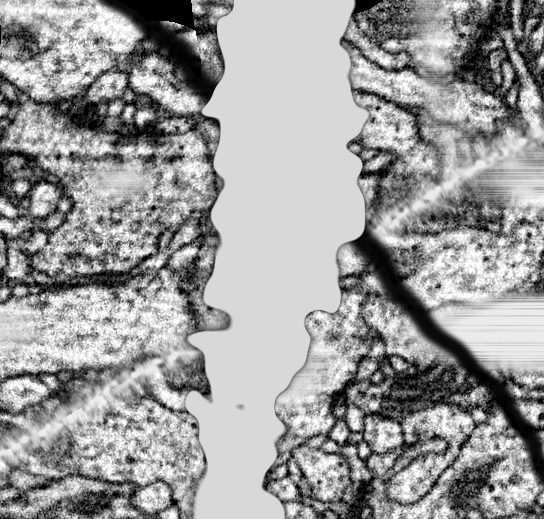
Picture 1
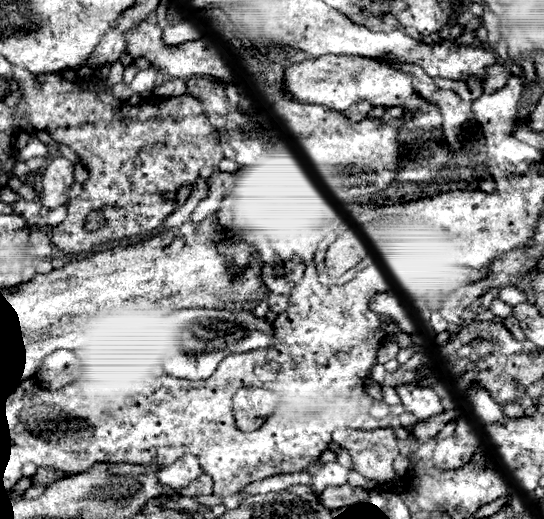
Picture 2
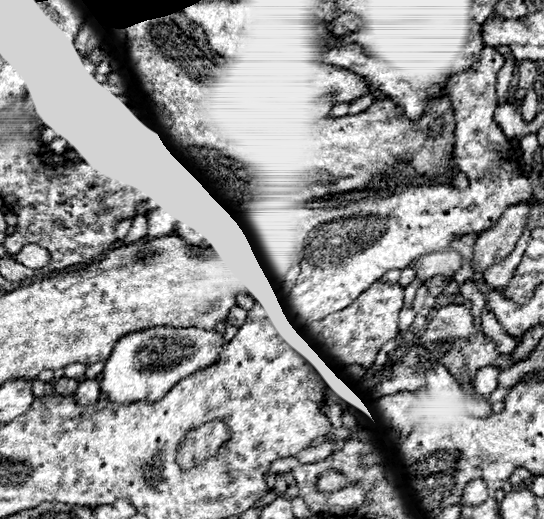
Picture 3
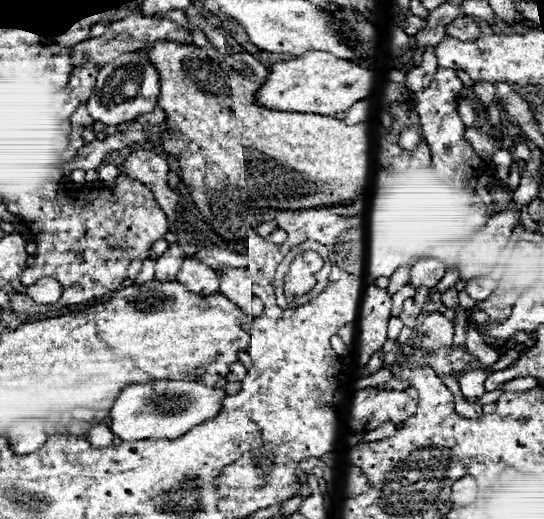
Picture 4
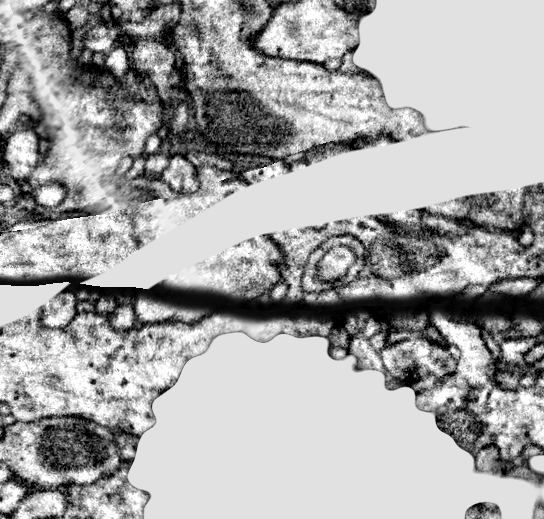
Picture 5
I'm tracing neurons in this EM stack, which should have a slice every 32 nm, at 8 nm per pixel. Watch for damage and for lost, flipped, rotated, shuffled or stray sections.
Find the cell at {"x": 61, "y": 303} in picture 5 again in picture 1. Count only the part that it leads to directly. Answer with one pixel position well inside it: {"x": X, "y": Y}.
{"x": 16, "y": 393}

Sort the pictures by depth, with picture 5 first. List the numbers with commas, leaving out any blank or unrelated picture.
5, 4, 3, 2, 1

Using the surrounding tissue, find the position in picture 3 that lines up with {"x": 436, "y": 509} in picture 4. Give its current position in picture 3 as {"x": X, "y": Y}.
{"x": 442, "y": 514}

